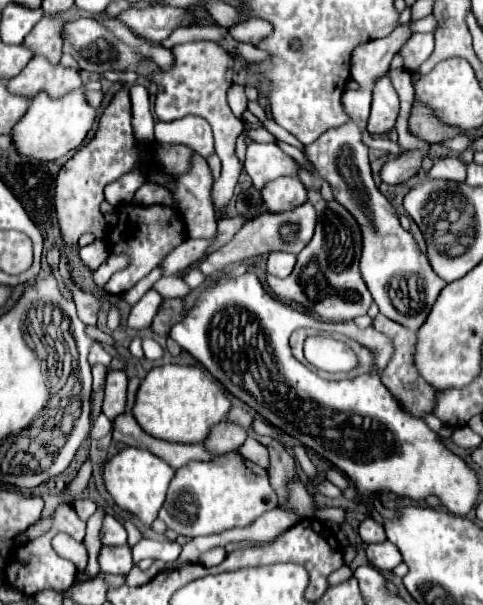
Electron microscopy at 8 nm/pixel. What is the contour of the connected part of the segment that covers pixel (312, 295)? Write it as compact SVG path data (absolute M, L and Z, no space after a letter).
M310 189L310 203L318 213L316 233L312 241L298 253L294 271L286 279L268 275L270 291L280 301L298 301L308 311L314 311L324 321L352 321L358 315L366 315L372 297L362 281L358 261L362 255L362 231L350 215L350 211L338 201L324 201L318 189Z

